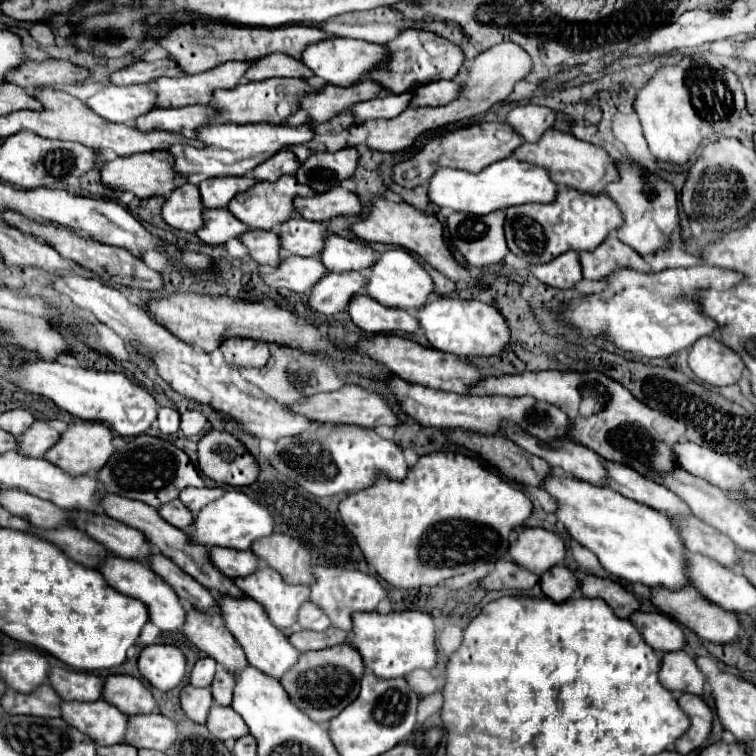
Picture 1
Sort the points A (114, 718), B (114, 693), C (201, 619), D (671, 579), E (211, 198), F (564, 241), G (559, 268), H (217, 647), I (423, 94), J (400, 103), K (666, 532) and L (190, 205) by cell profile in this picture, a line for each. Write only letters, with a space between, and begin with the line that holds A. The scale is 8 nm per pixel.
A
B
C H
D K
E
F
G
I
J
L

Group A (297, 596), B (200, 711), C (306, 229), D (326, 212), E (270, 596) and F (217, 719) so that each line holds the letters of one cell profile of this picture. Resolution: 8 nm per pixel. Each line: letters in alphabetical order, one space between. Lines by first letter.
A E
B
C
D
F

